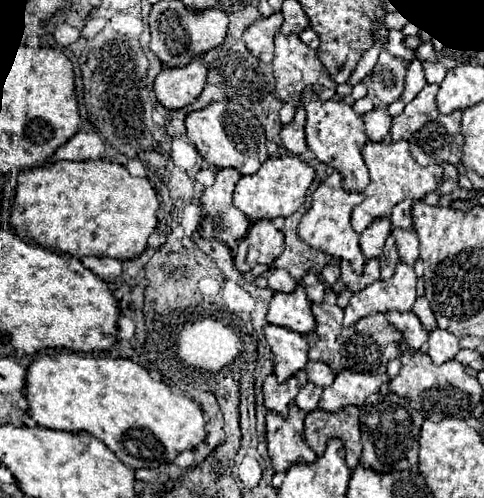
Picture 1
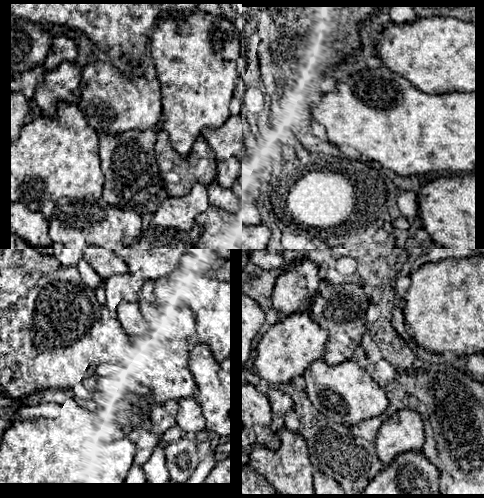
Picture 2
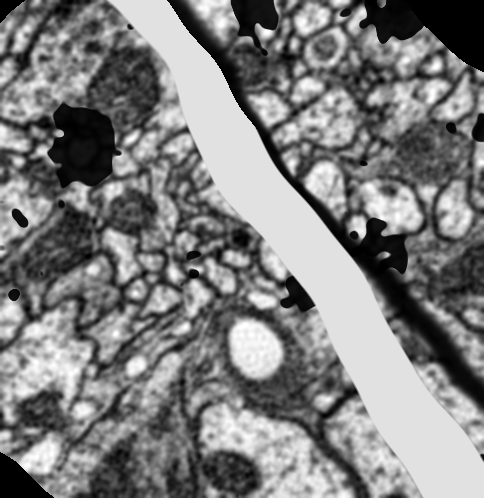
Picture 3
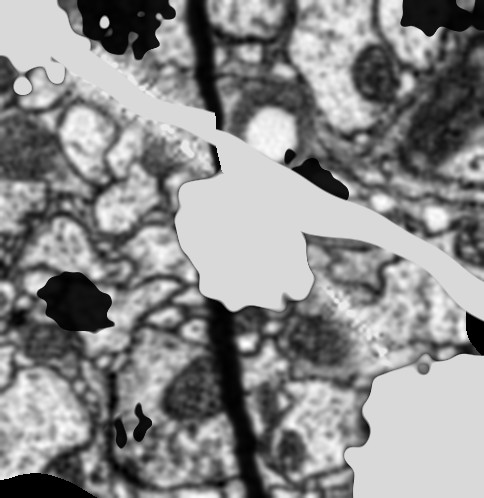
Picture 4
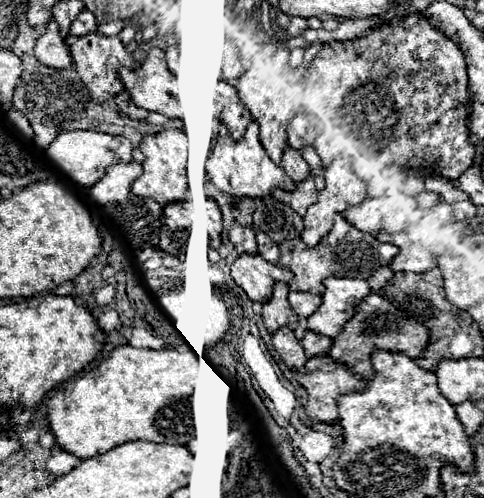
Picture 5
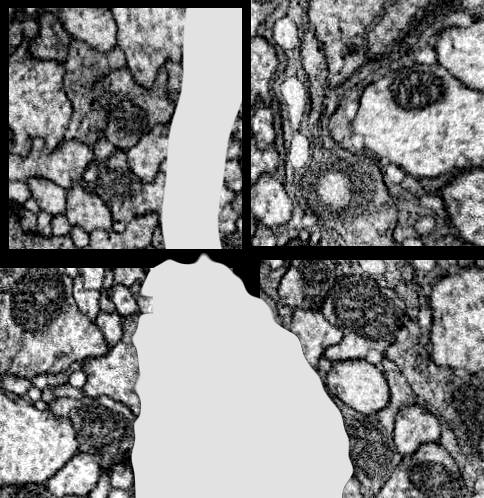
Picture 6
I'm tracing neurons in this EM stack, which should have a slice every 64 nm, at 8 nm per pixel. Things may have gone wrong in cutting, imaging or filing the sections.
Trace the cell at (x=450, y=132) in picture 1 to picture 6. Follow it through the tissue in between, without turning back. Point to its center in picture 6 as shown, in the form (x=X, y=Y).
(x=106, y=427)

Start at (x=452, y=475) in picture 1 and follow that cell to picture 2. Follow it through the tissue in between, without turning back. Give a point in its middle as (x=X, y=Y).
(x=57, y=158)

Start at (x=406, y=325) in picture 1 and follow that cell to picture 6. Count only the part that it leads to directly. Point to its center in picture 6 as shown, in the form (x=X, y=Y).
(x=83, y=208)

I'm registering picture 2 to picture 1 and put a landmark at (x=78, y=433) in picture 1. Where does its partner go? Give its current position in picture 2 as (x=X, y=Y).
(x=435, y=91)

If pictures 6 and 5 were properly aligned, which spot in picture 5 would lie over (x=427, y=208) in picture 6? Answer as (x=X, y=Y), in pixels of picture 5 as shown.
(x=103, y=316)

